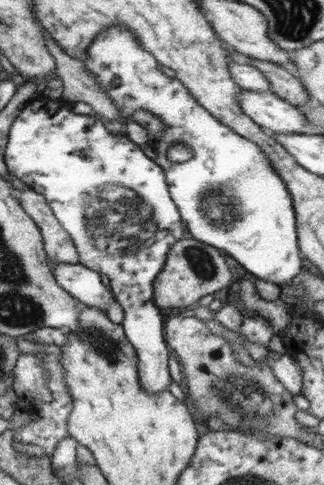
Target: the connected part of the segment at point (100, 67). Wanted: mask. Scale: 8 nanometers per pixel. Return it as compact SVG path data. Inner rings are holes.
M110 26L108 30L102 30L94 37L87 55L82 60L85 69L113 100L122 116L131 119L131 116L142 108L155 114L165 124L163 135L154 144L155 161L164 169L170 196L192 237L230 254L258 279L280 287L289 284L303 268L297 240L297 218L291 194L274 170L267 154L255 142L236 134L229 126L214 118L198 104L190 91L176 80L177 77L171 78L164 74L154 56L141 47L139 40L130 30L122 26ZM174 142L187 144L193 150L192 158L180 164L170 162L166 151Z

